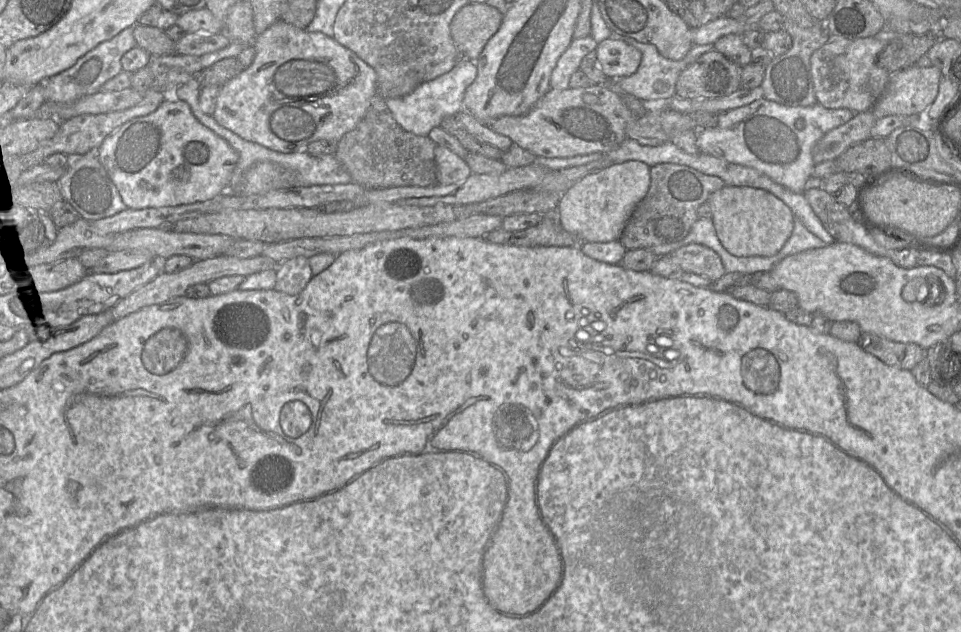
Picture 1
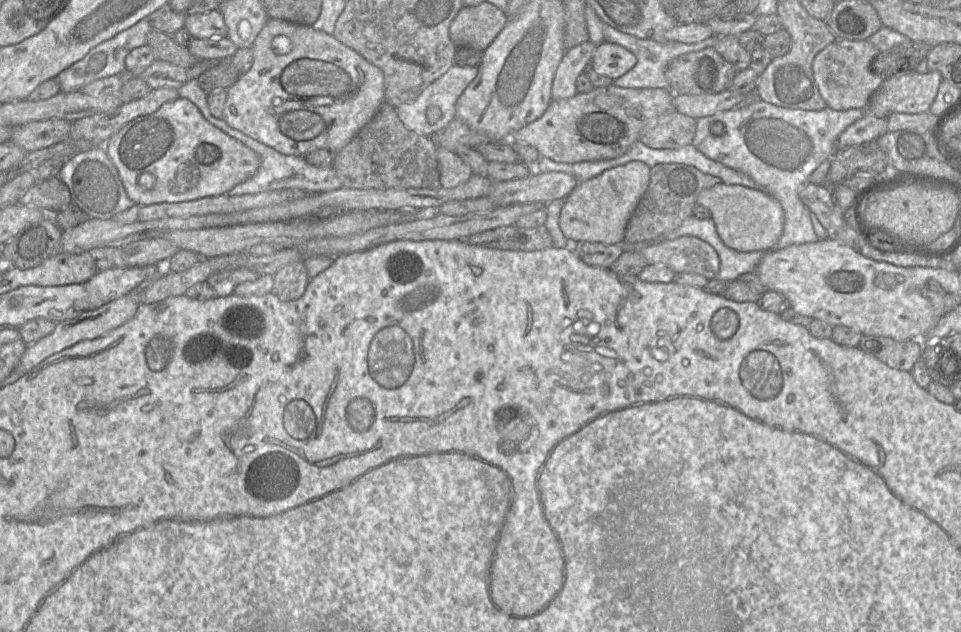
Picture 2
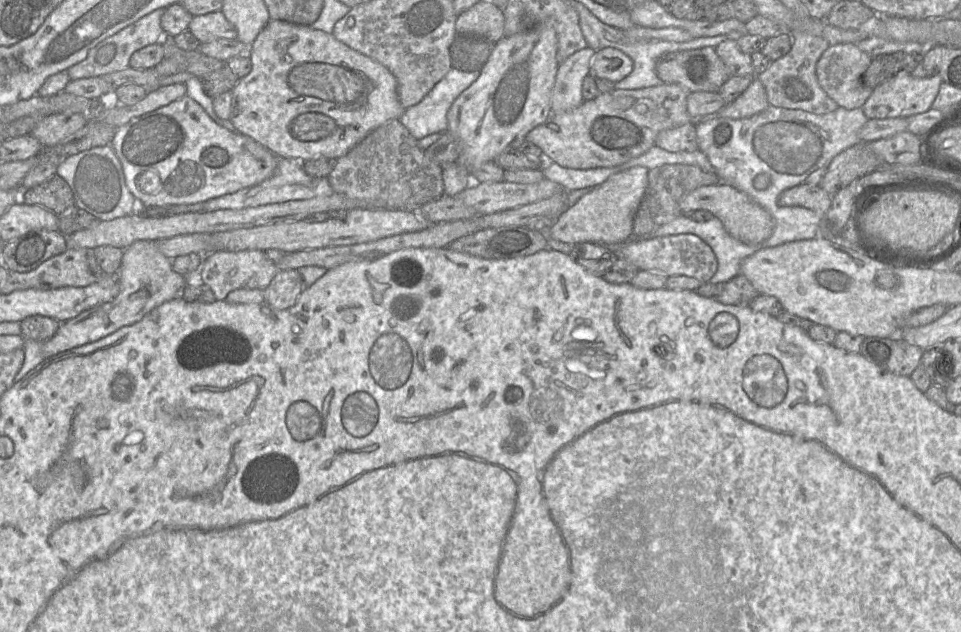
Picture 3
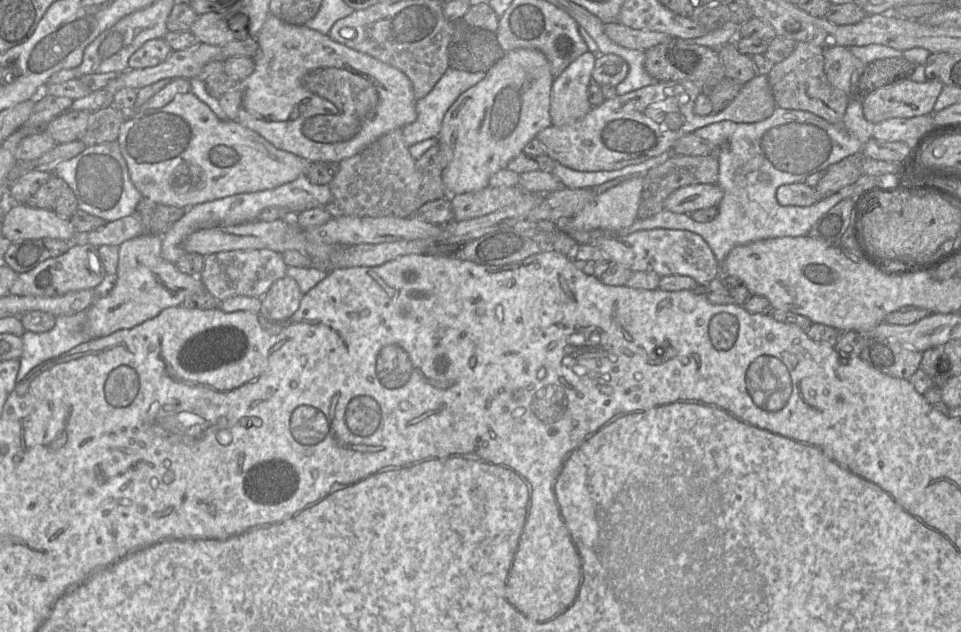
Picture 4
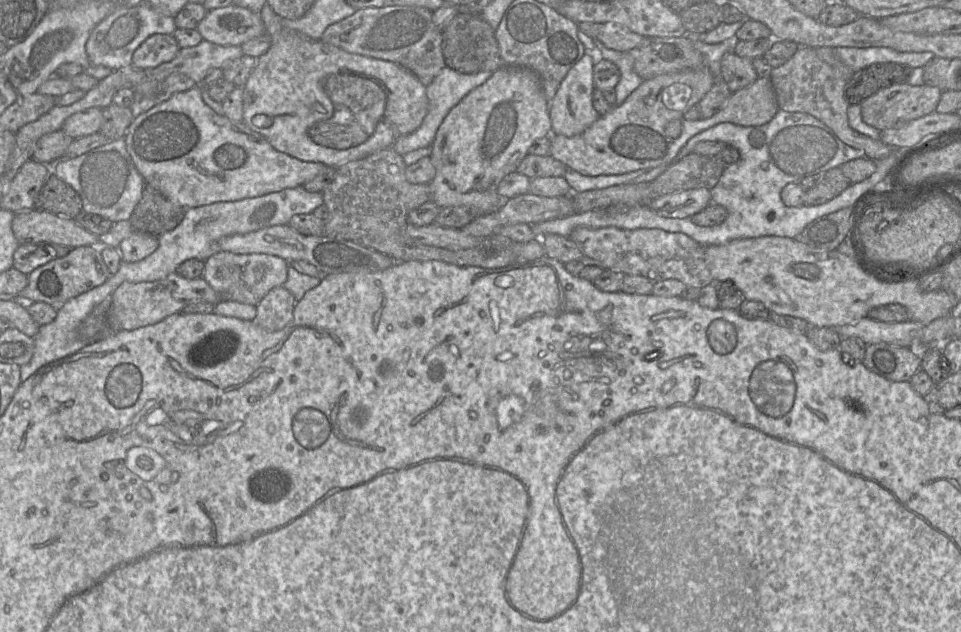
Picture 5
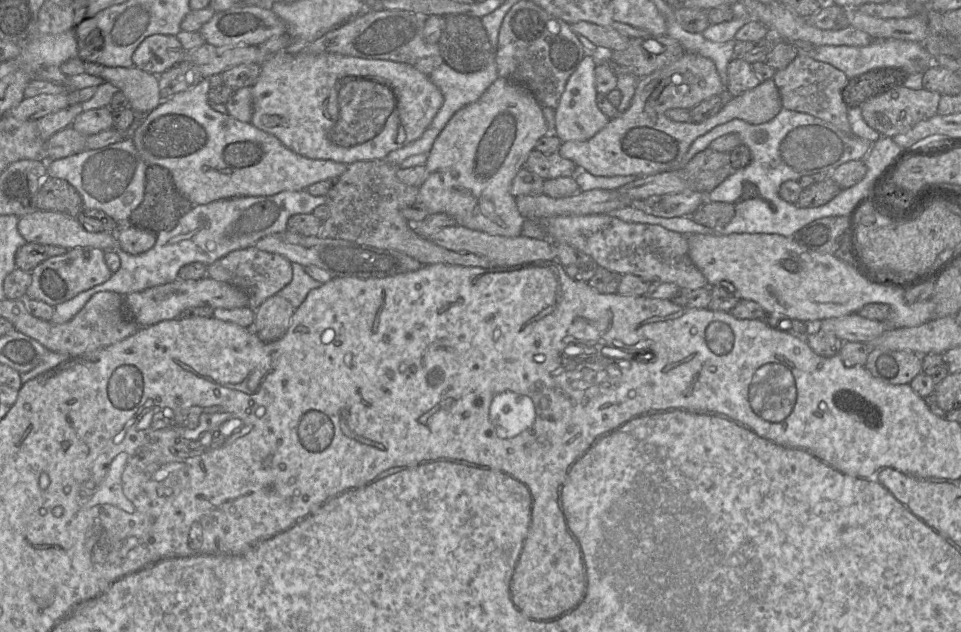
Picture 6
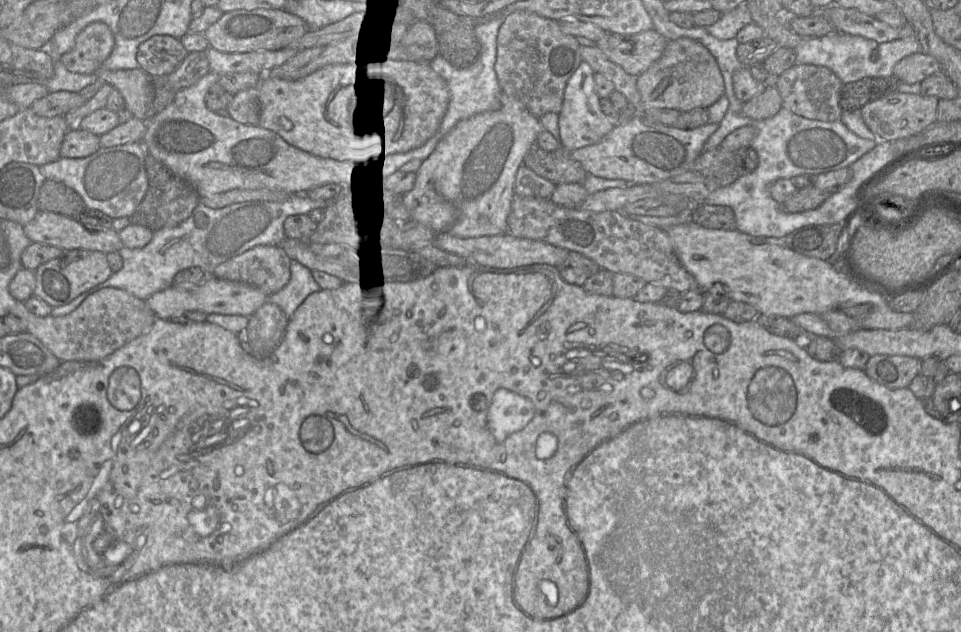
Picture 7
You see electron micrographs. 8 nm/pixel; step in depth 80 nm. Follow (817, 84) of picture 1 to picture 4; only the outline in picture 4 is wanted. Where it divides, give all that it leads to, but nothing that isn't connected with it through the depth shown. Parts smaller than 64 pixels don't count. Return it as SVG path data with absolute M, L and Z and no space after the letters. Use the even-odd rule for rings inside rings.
M833 46L823 50L824 71L828 81L837 89L845 92L849 102L853 98L856 76L865 64L855 57L845 46Z

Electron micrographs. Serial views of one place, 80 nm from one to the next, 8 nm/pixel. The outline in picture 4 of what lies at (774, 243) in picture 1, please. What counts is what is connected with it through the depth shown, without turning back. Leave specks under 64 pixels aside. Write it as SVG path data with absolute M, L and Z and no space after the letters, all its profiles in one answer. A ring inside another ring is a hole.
M696 184L682 187L664 201L664 210L691 214L705 208L718 207L724 193L717 184Z

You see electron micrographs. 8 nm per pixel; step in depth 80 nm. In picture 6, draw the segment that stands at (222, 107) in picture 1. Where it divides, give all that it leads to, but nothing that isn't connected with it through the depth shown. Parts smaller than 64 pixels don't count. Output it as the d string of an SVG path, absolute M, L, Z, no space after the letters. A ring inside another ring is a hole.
M277 52L260 66L259 77L251 89L253 114L250 123L253 126L275 136L285 147L303 157L346 165L385 159L390 152L418 140L444 101L429 76L409 64L331 53Z

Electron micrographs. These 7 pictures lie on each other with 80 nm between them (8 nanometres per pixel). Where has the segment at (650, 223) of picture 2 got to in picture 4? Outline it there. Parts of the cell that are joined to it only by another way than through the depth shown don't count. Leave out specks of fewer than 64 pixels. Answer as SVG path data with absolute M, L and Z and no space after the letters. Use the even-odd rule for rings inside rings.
M676 154L663 164L646 172L637 218L647 219L663 211L666 198L682 187L696 184L717 184L718 178L719 162L716 157Z

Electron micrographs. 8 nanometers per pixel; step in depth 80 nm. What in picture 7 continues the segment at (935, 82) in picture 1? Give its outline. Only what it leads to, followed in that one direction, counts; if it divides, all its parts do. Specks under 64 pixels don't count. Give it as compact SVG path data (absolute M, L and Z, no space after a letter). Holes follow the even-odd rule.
M891 92L876 100L866 103L861 109L861 117L866 126L877 139L895 141L918 134L937 121L939 99L935 96L921 94Z

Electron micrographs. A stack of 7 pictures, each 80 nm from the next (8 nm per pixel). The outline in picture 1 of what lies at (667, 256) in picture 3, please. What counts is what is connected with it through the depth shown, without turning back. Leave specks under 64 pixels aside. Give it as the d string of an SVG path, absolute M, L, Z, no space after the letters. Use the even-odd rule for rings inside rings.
M688 244L672 252L670 256L684 272L704 276L712 282L726 274L721 257L704 245Z

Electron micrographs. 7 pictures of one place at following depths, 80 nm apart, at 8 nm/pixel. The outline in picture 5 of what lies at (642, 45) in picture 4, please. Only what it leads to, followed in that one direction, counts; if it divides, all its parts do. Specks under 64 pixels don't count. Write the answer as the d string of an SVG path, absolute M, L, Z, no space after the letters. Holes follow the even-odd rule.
M582 22L578 24L578 29L592 40L597 39L605 47L620 52L628 52L638 47L644 40L644 36L613 22Z

